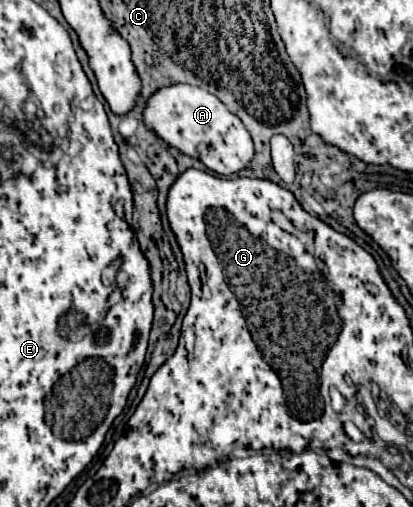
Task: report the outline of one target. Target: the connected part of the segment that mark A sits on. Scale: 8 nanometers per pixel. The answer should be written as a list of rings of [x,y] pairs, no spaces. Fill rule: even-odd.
[[[181,85],[159,89],[145,107],[145,125],[151,127],[163,141],[177,147],[189,157],[203,161],[203,165],[219,175],[233,175],[249,165],[255,155],[253,139],[241,119],[227,111],[227,107],[209,91],[201,87]]]

